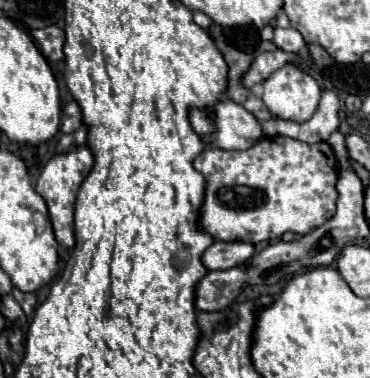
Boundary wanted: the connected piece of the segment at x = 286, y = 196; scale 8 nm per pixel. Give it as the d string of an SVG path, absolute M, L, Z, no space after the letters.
M288 136L262 138L248 150L228 152L206 148L194 168L206 178L206 198L200 226L222 242L252 242L280 238L284 232L306 234L336 210L338 160L326 142L306 144Z

